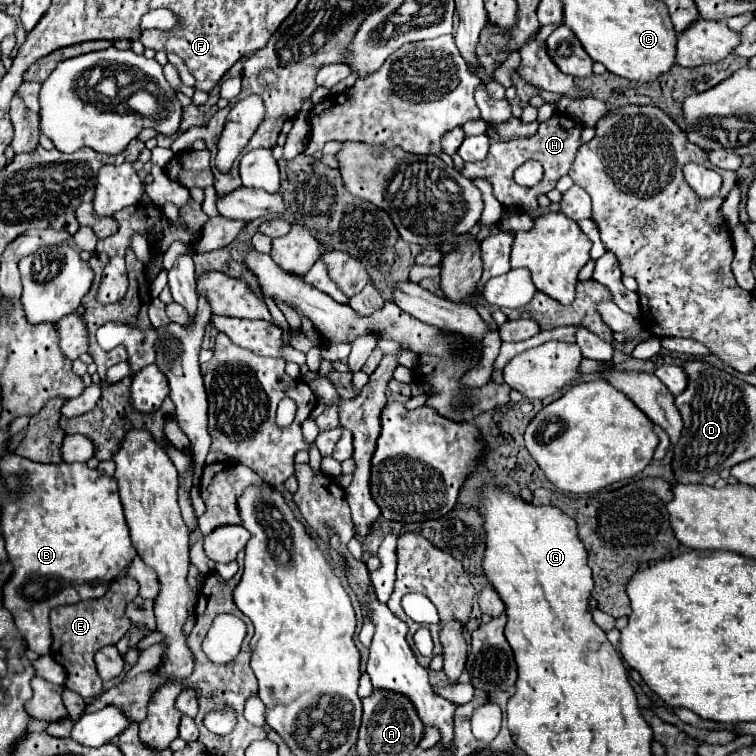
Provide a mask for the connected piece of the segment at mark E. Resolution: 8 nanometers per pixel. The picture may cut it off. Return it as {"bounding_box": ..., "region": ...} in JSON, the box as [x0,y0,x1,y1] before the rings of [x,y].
{"bounding_box":[51,575,137,699],"region":[[[121,575],[109,585],[103,597],[79,601],[73,605],[61,605],[51,611],[51,631],[53,631],[51,657],[67,671],[65,685],[75,693],[79,693],[83,699],[93,699],[103,691],[103,681],[95,669],[93,655],[103,645],[115,645],[123,637],[123,633],[131,623],[125,613],[125,607],[135,595],[137,595],[137,583]]]}

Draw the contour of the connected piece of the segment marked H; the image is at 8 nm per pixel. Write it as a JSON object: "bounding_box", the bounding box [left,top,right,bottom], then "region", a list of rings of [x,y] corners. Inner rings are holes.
{"bounding_box":[461,113,581,211],"region":[[[555,113],[549,121],[539,123],[539,129],[533,137],[517,137],[517,139],[509,139],[509,141],[501,141],[501,137],[497,135],[497,129],[493,125],[487,127],[487,135],[491,139],[491,147],[489,147],[489,155],[481,161],[481,163],[465,163],[465,167],[461,169],[461,175],[465,175],[467,179],[473,177],[485,177],[493,183],[493,191],[495,197],[503,203],[503,207],[515,205],[515,203],[523,203],[523,207],[527,211],[537,207],[537,195],[539,193],[549,193],[551,189],[555,189],[555,183],[561,175],[567,175],[571,161],[575,157],[575,151],[579,149],[579,135],[581,135],[581,125],[575,123],[569,115],[563,113]],[[525,161],[539,161],[545,169],[541,183],[537,183],[535,187],[523,187],[517,185],[513,179],[513,171],[523,165]]]}

